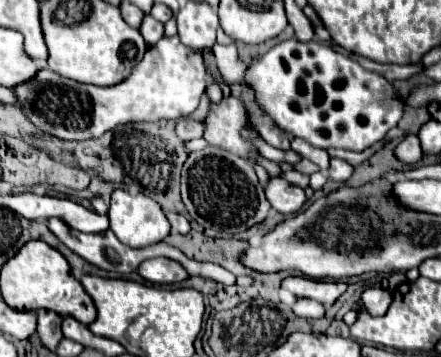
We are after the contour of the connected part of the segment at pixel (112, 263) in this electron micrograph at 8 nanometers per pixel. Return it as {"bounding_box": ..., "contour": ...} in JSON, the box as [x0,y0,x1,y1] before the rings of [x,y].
{"bounding_box":[48,217,198,277],"contour":[[[50,217],[50,219],[48,219],[48,229],[50,229],[68,249],[72,249],[74,253],[82,255],[88,263],[92,263],[92,265],[96,265],[96,267],[100,267],[100,269],[104,269],[104,271],[132,273],[132,271],[136,271],[138,265],[140,265],[142,261],[146,261],[146,259],[152,259],[152,257],[168,257],[168,259],[178,261],[178,263],[186,269],[186,273],[188,273],[190,277],[198,275],[198,261],[188,259],[182,251],[178,251],[176,247],[170,247],[168,243],[162,243],[162,241],[160,241],[160,243],[154,243],[154,245],[148,245],[148,247],[142,247],[142,249],[130,249],[130,247],[122,245],[122,243],[118,241],[118,237],[116,237],[110,229],[104,231],[104,233],[80,233],[80,231],[76,231],[76,229],[70,229],[70,227],[68,227],[66,223],[62,223],[62,219],[58,219],[58,217]]]}

